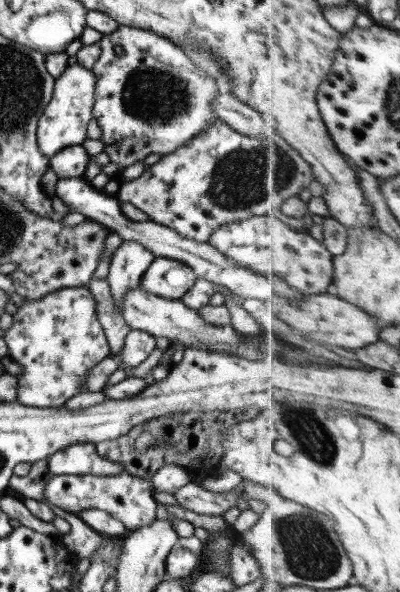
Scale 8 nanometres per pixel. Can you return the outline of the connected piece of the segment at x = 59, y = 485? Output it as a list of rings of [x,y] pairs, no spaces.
[[[126,472],[116,476],[50,475],[42,490],[42,496],[45,502],[66,512],[77,514],[87,508],[97,508],[106,512],[124,525],[127,534],[152,524],[155,520],[156,502],[151,495],[152,488],[150,479],[130,476]]]

